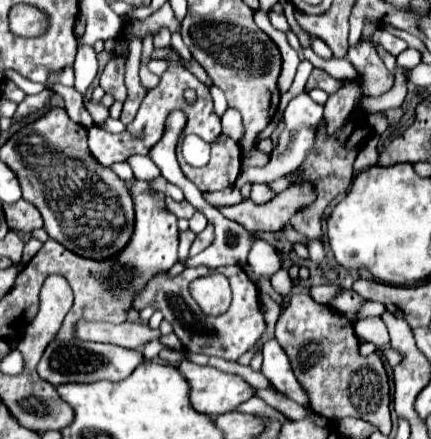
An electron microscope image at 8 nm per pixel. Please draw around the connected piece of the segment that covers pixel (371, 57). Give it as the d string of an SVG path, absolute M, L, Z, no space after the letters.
M366 20L360 44L356 48L350 48L346 54L350 64L362 74L362 92L370 96L380 96L394 84L394 76L386 70L376 52L376 46L372 44L372 34L376 32L376 28L378 26L372 20Z

